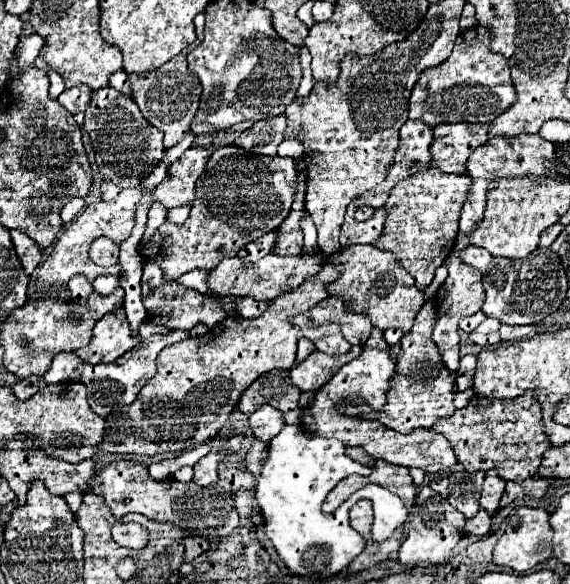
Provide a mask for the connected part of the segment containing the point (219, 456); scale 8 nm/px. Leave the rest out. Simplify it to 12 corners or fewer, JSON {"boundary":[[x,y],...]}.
{"boundary":[[209,452],[195,466],[193,482],[217,482],[217,464],[225,452]]}

